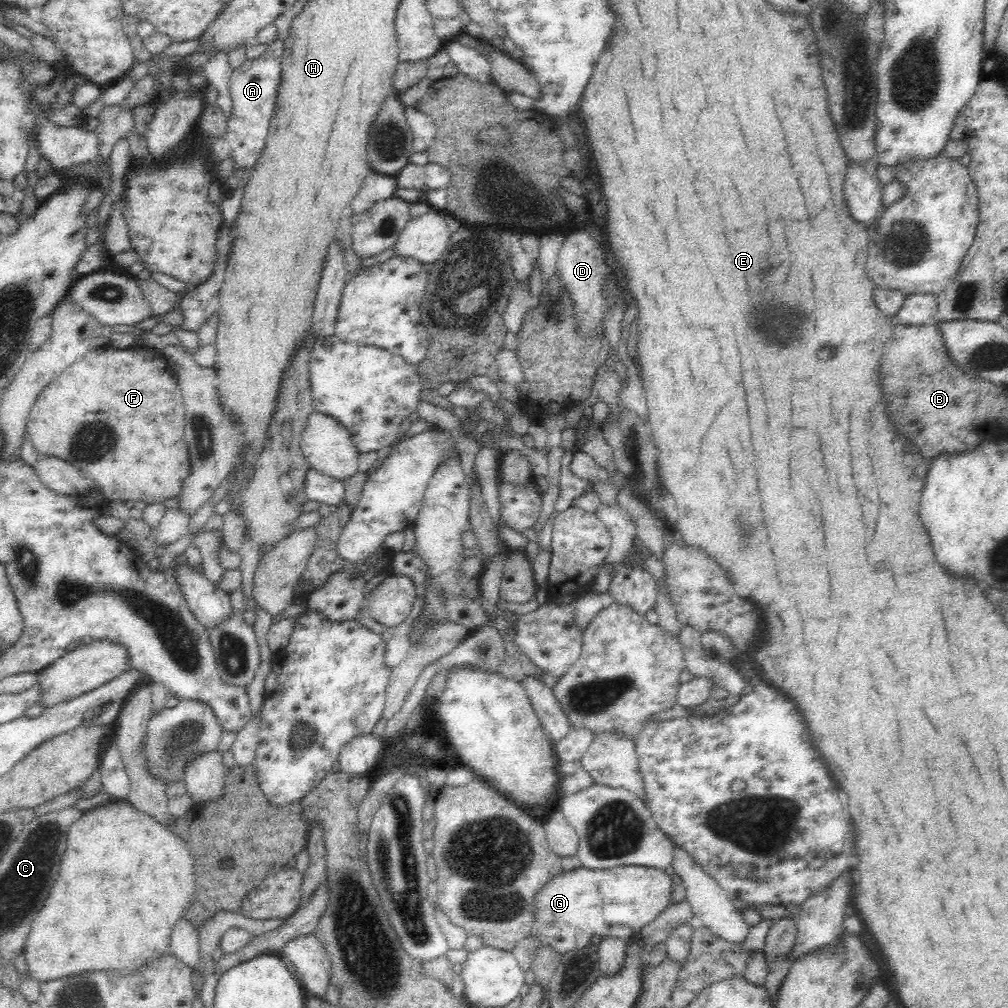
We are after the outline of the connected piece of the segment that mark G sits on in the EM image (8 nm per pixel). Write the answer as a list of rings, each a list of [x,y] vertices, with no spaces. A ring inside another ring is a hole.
[[[626,866],[592,870],[580,867],[564,871],[549,880],[536,895],[536,922],[531,934],[536,935],[542,945],[552,947],[561,955],[587,947],[593,934],[629,940],[637,937],[644,926],[652,924],[672,906],[672,885],[672,877],[662,868]]]

